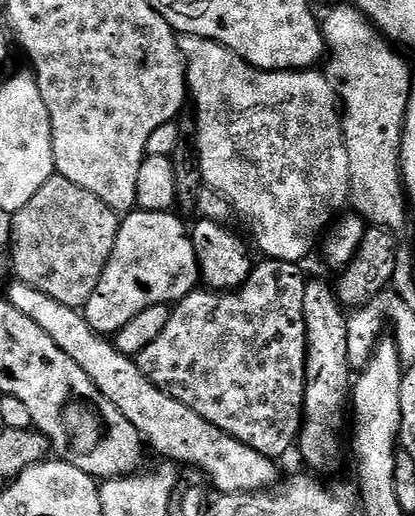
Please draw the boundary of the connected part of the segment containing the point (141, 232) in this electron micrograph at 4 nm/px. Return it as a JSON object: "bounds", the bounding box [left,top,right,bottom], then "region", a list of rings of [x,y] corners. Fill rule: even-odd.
{"bounds":[82,209,200,336],"region":[[[135,209],[121,219],[111,258],[82,314],[96,333],[113,336],[144,308],[177,304],[193,295],[200,282],[198,257],[191,231],[176,215]]]}

